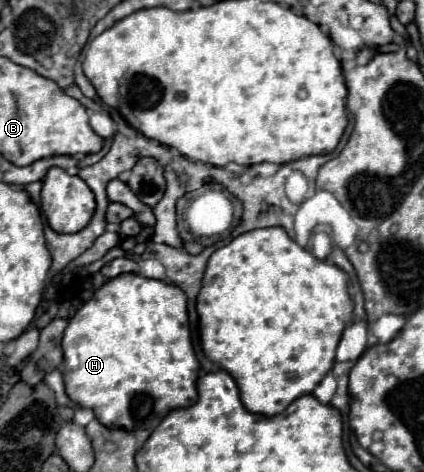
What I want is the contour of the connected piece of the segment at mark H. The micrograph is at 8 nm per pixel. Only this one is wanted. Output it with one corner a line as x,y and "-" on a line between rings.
120,274
108,280
70,320
64,330
62,350
62,374
68,398
80,408
92,410
108,428
154,430
170,410
192,406
198,400
196,378
200,364
196,354
192,358
186,294
174,284
144,278
140,274

